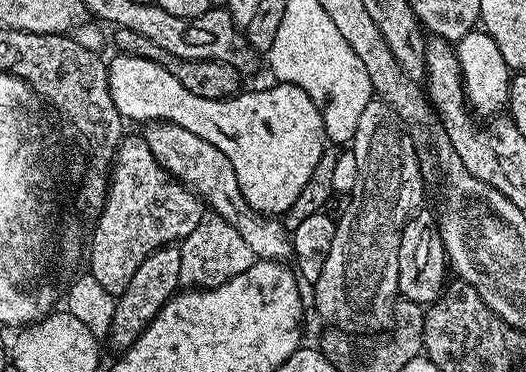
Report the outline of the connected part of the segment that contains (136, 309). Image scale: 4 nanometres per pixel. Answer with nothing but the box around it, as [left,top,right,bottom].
[109,243,181,351]

